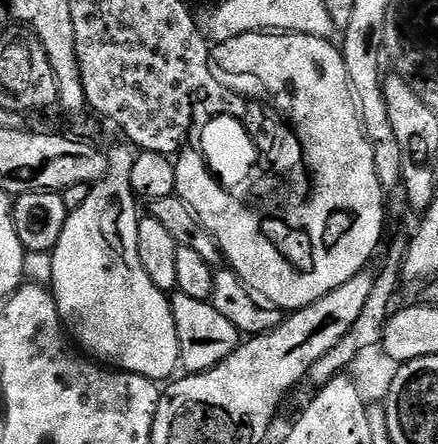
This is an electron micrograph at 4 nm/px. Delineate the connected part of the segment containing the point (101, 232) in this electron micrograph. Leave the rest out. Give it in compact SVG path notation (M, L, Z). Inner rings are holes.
M125 146L118 152L113 152L108 173L91 186L88 201L80 209L67 214L60 241L51 254L52 277L49 286L58 303L58 312L65 330L73 336L76 343L78 338L77 346L87 356L110 369L127 371L155 381L166 378L169 380L175 374L173 371L180 367L176 321L172 317L170 300L167 292L152 285L152 277L148 277L148 273L144 273L144 265L140 265L140 249L136 249L140 212L134 207L118 207L118 195L130 191L132 165L136 154L133 146Z

